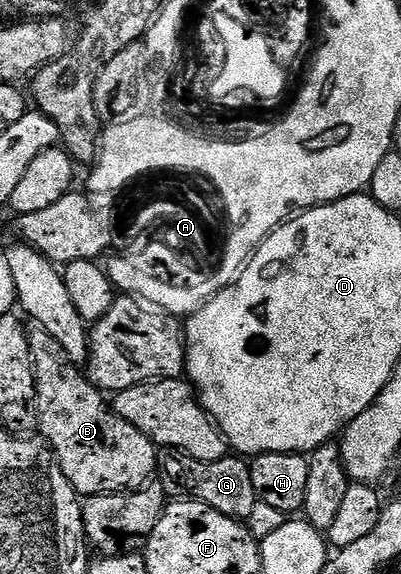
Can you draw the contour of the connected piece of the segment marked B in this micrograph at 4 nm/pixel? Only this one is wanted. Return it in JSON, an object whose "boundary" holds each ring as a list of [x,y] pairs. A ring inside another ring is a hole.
{"boundary":[[[38,328],[32,329],[27,335],[29,340],[29,352],[31,353],[31,363],[33,364],[33,376],[35,377],[35,409],[37,415],[37,430],[38,433],[43,433],[42,441],[50,446],[52,455],[61,468],[63,478],[69,480],[69,484],[75,489],[76,495],[82,496],[84,499],[96,498],[98,494],[126,494],[132,490],[144,489],[152,481],[153,475],[157,470],[157,447],[151,441],[149,436],[145,436],[137,428],[133,428],[133,424],[129,424],[121,416],[115,414],[114,409],[109,405],[99,387],[91,383],[90,378],[76,363],[69,360],[69,356],[61,348],[61,344],[57,344],[57,340],[53,340],[53,336],[49,336],[49,332]]]}

